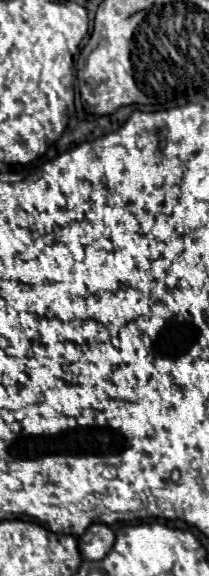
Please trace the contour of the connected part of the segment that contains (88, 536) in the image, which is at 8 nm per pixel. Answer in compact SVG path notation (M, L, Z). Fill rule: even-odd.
M92 524L84 532L84 536L78 538L82 556L86 560L102 560L106 556L106 552L110 552L110 548L114 546L114 536L116 536L116 532L110 526Z

